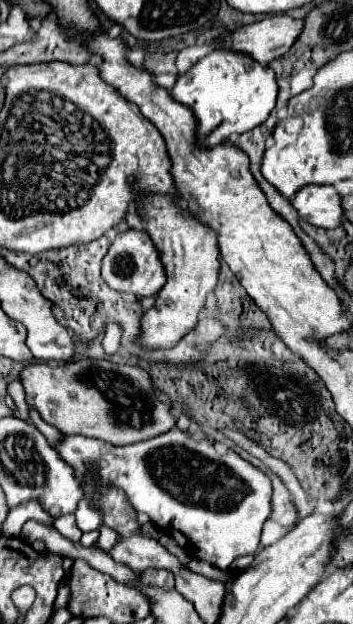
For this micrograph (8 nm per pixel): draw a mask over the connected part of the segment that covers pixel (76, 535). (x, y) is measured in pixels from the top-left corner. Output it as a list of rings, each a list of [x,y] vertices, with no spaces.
[[[75,516],[57,518],[57,520],[53,522],[53,526],[55,526],[65,538],[69,536],[69,540],[79,540],[79,538],[81,538],[81,530],[79,530],[77,524],[75,524]]]

